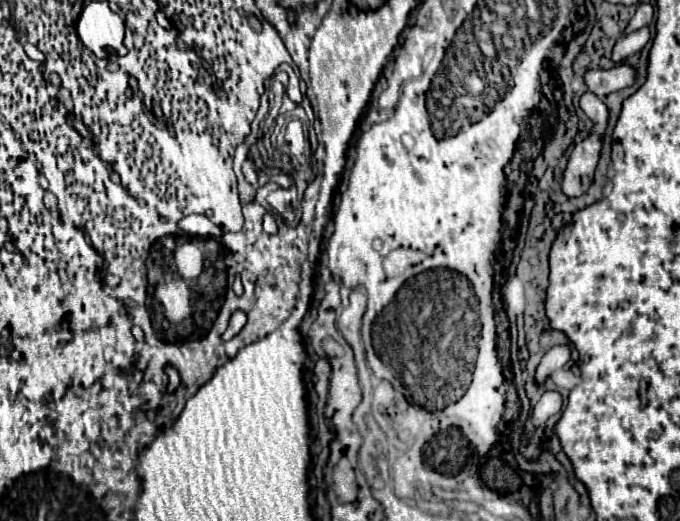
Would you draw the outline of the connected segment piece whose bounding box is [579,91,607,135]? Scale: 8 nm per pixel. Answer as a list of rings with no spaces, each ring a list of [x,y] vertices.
[[[583,93],[581,95],[581,99],[579,99],[579,105],[581,105],[581,109],[583,111],[593,111],[593,113],[599,113],[599,121],[595,119],[595,123],[599,125],[599,135],[605,131],[605,127],[607,127],[607,107],[605,107],[605,103],[599,99],[599,97],[595,97],[593,93]]]

